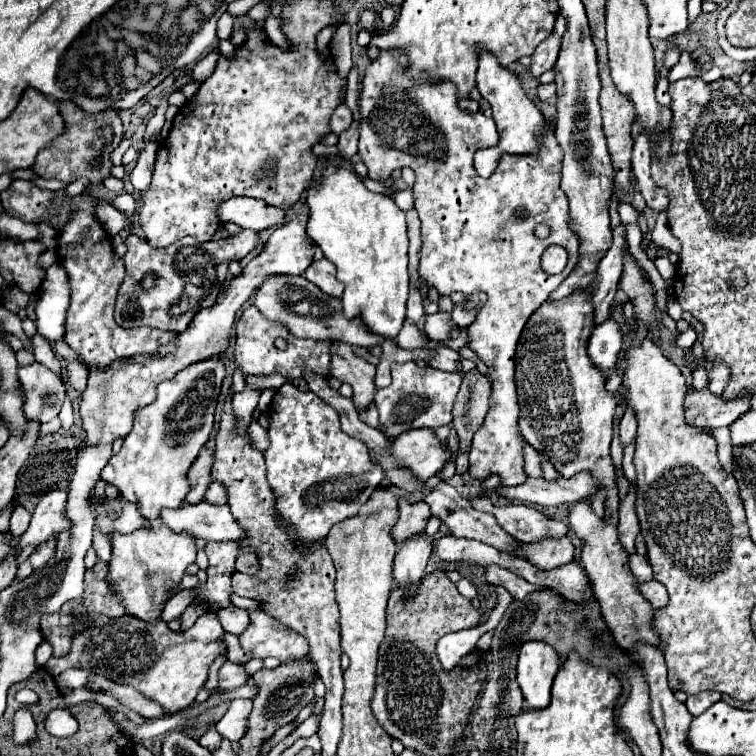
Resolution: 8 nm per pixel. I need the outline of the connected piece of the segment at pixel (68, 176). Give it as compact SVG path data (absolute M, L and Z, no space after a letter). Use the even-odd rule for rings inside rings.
M58 102L58 110L60 110L64 122L66 122L66 130L50 146L46 146L46 148L42 148L42 152L38 152L38 158L36 158L32 170L42 178L60 180L64 184L70 184L78 178L88 178L92 186L100 186L104 182L104 178L110 176L110 170L114 166L112 160L110 160L110 154L120 144L122 132L124 132L118 110L104 110L104 112L88 114L86 110L80 110L80 106L76 106L74 102ZM104 124L110 124L114 128L114 140L110 144L104 144L102 138L96 132ZM96 156L102 156L102 166L100 168L90 168L90 164Z

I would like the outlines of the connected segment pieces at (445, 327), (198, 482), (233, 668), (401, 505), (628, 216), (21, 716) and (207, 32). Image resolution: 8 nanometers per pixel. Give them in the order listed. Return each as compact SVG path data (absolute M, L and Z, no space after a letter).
M436 312L432 316L426 316L426 326L424 330L432 330L432 340L448 340L450 338L450 330L456 324L450 320L448 314Z
M202 448L196 462L194 462L194 466L190 466L190 470L188 470L190 492L184 498L188 504L198 504L198 502L204 500L204 492L206 492L208 484L212 482L212 478L210 478L212 460L214 460L214 450Z
M226 660L222 664L222 668L218 670L218 688L222 688L222 690L242 686L242 684L246 684L246 680L248 680L248 676L244 672L244 666L240 666L240 664Z
M400 500L398 502L398 514L400 516L398 516L398 520L390 532L392 532L392 538L400 544L400 542L424 532L426 522L430 518L430 508L422 502L410 504L406 500Z
M620 202L618 204L618 214L620 214L620 220L622 224L634 224L634 226L640 226L640 218L644 216L644 212L638 212L632 204L628 202Z
M22 706L14 716L14 736L12 736L12 740L14 740L16 746L24 746L24 744L34 742L34 738L36 738L34 716L26 706Z
M202 24L200 30L190 36L190 40L188 40L188 44L186 44L186 50L176 58L174 64L175 69L184 68L184 66L196 62L198 56L200 56L204 50L208 50L210 46L212 46L212 48L214 48L214 46L218 48L216 24Z

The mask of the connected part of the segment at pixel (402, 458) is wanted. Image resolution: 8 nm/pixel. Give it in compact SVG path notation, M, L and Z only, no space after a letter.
M414 428L402 432L390 442L388 454L398 460L398 464L414 474L420 482L438 474L446 460L454 460L454 454L434 436L430 428Z

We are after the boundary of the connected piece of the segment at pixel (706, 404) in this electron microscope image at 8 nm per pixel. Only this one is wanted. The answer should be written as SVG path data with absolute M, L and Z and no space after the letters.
M690 390L684 408L686 408L686 420L692 426L720 428L730 426L736 418L748 412L750 404L746 396L740 400L722 400L720 396L714 396L710 392Z

